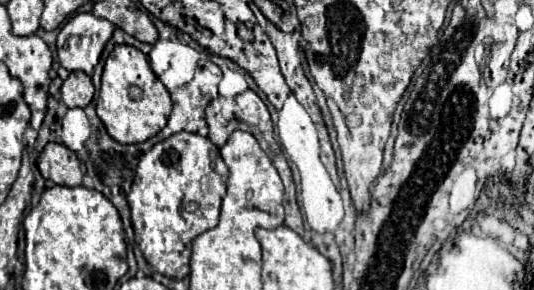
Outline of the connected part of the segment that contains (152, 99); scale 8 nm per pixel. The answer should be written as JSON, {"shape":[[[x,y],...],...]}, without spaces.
{"shape":[[[115,46],[109,54],[103,76],[101,90],[97,98],[97,116],[103,122],[109,136],[121,144],[137,144],[159,134],[171,114],[171,98],[161,80],[151,72],[147,56],[133,46]]]}

